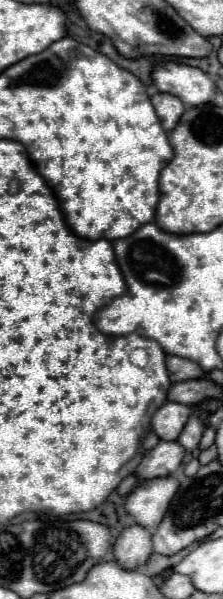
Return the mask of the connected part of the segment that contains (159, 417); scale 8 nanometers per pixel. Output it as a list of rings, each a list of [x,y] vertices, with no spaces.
[[[167,402],[163,404],[151,418],[151,430],[159,436],[159,440],[177,440],[183,426],[191,416],[191,406]]]

